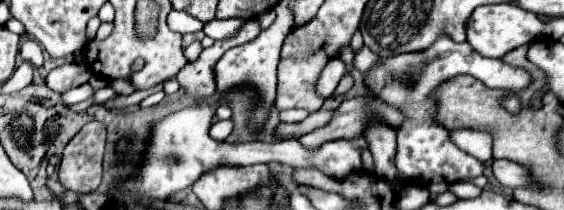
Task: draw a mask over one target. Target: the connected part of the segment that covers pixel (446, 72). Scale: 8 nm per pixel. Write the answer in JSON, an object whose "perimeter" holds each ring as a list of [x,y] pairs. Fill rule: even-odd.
{"perimeter":[[[439,35],[435,43],[423,51],[401,53],[393,57],[379,57],[377,63],[363,75],[363,85],[371,95],[377,95],[387,105],[393,105],[403,113],[403,123],[397,129],[397,181],[413,183],[419,187],[431,183],[455,183],[459,179],[477,177],[483,173],[483,163],[475,161],[471,155],[463,153],[449,139],[449,129],[439,125],[435,119],[437,105],[431,99],[431,93],[445,81],[457,75],[473,75],[481,79],[487,87],[497,89],[513,89],[519,91],[529,85],[529,73],[525,69],[515,69],[511,65],[503,65],[499,59],[479,57],[467,43],[455,43],[447,35]]]}

